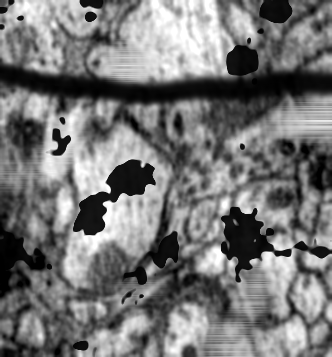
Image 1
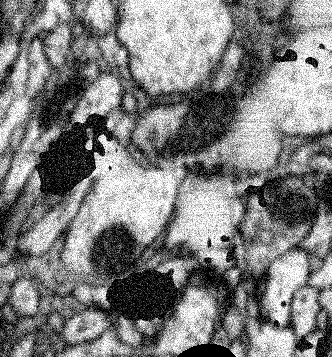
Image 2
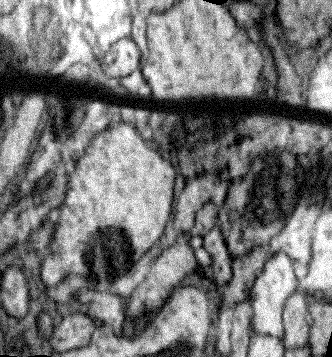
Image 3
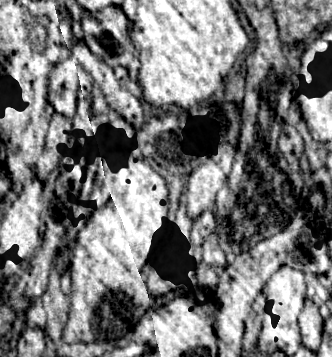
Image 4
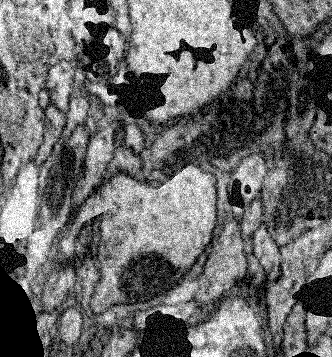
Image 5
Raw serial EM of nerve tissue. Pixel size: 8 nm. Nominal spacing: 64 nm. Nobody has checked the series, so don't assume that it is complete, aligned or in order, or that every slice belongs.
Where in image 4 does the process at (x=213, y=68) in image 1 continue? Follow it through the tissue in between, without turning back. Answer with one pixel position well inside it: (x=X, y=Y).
(x=188, y=36)

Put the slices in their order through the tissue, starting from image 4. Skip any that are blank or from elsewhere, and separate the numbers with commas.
4, 5, 3, 2, 1

